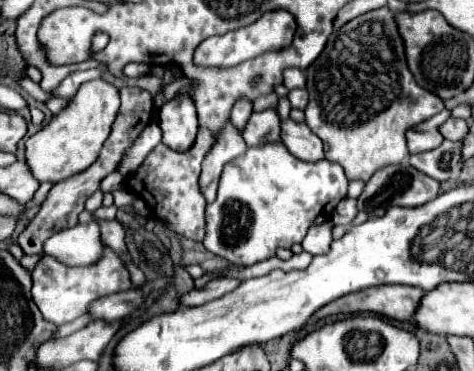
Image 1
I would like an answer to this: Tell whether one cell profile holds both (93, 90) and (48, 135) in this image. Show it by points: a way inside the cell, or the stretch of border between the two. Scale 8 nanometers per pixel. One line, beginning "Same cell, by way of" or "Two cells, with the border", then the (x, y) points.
Same cell, by way of (64, 137)

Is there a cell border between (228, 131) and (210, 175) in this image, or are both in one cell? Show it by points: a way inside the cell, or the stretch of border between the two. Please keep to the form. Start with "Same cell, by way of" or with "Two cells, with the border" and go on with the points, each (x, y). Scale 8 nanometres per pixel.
Same cell, by way of (228, 153)

